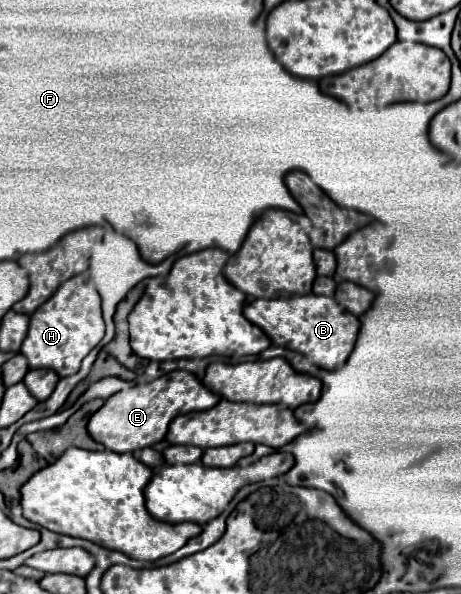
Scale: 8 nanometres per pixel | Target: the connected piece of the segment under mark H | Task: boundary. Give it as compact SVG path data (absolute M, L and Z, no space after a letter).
M88 272L66 280L50 300L46 300L32 316L28 334L22 342L22 354L30 368L52 368L58 376L72 376L80 370L80 362L104 338L104 320L100 296Z

